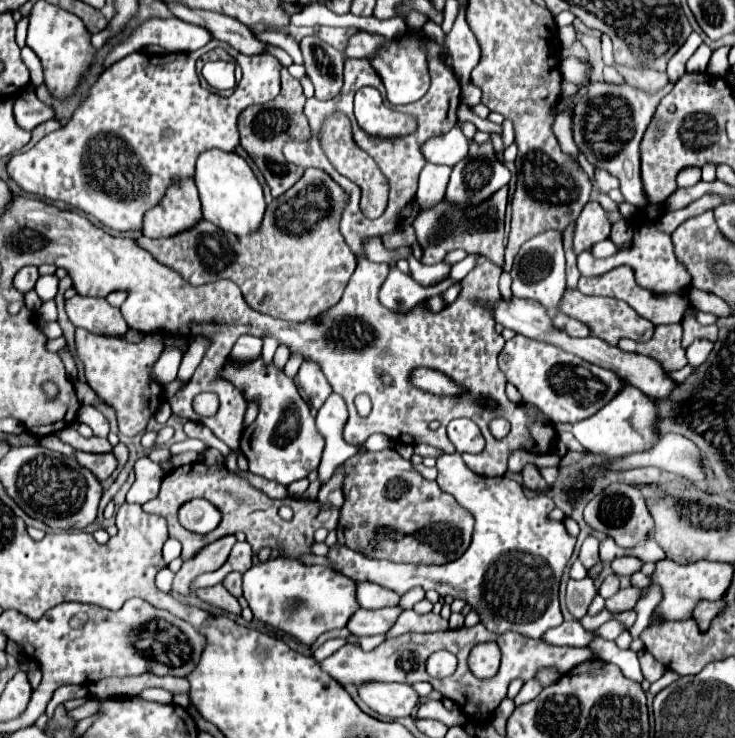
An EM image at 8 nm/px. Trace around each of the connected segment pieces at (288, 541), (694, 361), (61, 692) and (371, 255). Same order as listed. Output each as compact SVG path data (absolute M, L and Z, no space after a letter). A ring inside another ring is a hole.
M193 462L193 464L181 466L173 472L169 472L161 482L159 494L153 500L145 502L143 510L167 518L169 536L177 538L183 544L183 554L181 554L183 560L189 560L195 552L199 552L203 546L215 542L217 538L223 538L227 534L237 534L237 532L243 532L247 536L247 542L253 546L255 552L259 552L261 548L273 548L273 550L277 548L277 550L281 550L281 554L287 554L289 558L299 558L301 554L309 554L309 548L313 544L313 534L317 528L333 530L329 526L337 526L337 522L339 522L337 508L323 508L317 500L301 500L301 498L291 498L291 496L283 498L283 500L273 500L267 494L263 494L261 490L253 488L237 472L231 472L229 468L205 468L205 464L201 464L201 462ZM193 498L205 498L223 512L221 524L205 536L185 530L177 520L177 510ZM283 504L291 506L295 512L295 516L289 522L285 522L277 514Z
M699 338L699 340L695 340L691 346L687 346L687 350L685 350L687 362L689 362L691 366L697 366L697 364L701 364L701 362L709 356L711 350L713 350L713 342L709 342L709 340L705 340L705 338Z
M67 684L67 686L57 688L57 690L55 690L55 694L53 694L53 700L51 700L51 702L49 702L49 706L47 706L49 716L53 714L53 710L55 710L59 704L63 704L63 702L67 702L67 700L73 700L73 698L85 698L87 694L89 694L89 692L87 692L87 688L85 688L85 686Z
M367 238L363 240L363 254L367 260L371 262L389 262L389 260L401 260L401 258L407 258L409 256L409 248L399 248L395 252L387 250L379 238Z

